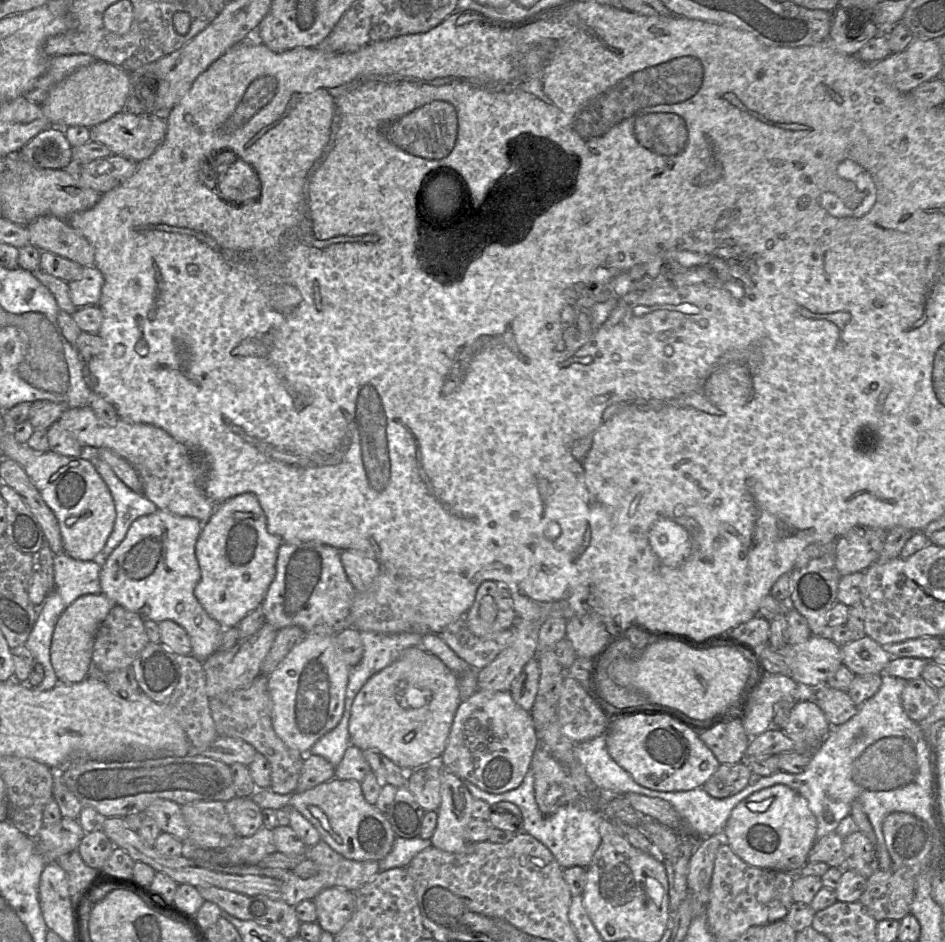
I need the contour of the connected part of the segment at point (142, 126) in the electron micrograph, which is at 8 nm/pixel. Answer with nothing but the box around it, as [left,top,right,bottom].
[90,111,167,163]

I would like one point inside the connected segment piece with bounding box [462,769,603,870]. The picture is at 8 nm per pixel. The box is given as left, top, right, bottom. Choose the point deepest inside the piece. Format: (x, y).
(571, 833)

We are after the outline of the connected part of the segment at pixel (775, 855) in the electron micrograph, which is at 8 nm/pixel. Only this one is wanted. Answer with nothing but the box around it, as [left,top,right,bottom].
[722,784,817,872]

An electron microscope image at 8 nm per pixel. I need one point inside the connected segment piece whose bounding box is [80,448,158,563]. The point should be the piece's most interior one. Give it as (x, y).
(129, 505)

